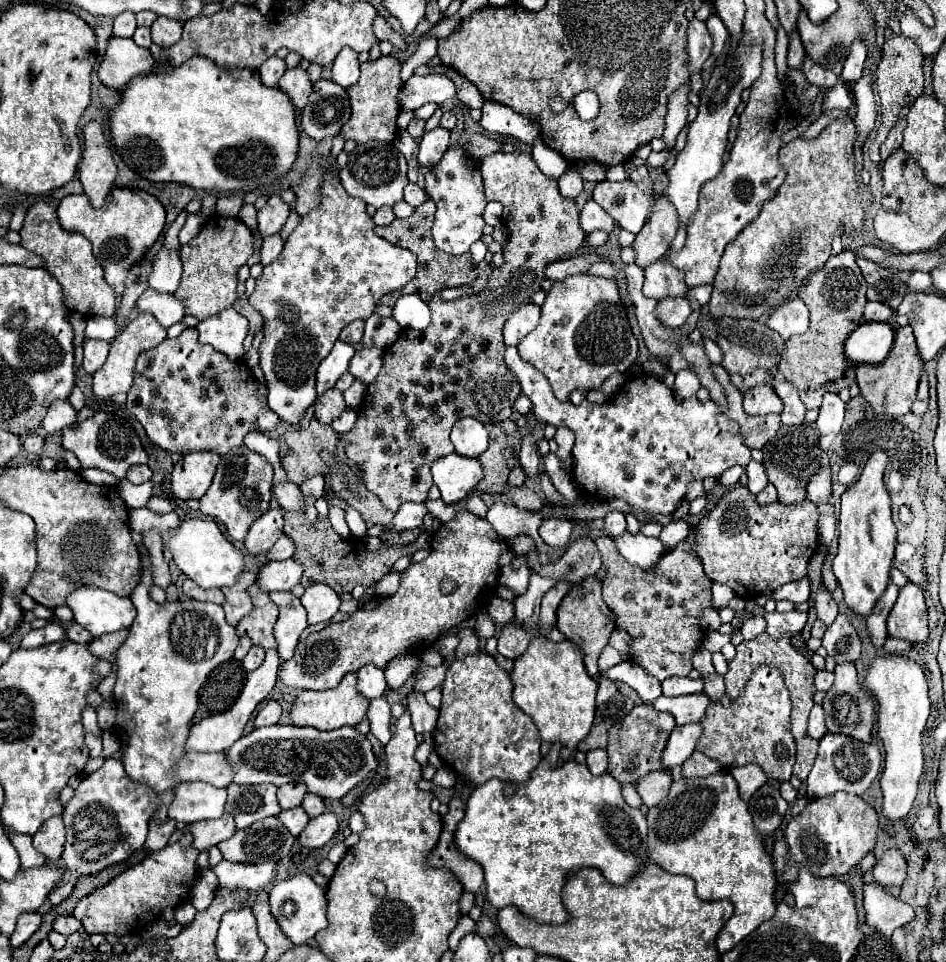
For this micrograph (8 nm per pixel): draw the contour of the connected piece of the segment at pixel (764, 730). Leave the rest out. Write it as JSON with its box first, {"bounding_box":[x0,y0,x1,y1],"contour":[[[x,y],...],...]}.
{"bounding_box":[696,665,796,783],"contour":[[[760,665],[746,685],[746,693],[732,701],[728,707],[722,703],[710,703],[700,725],[702,735],[696,743],[704,755],[718,759],[722,767],[738,767],[756,763],[762,767],[766,777],[774,783],[788,781],[792,775],[796,745],[790,733],[790,697],[778,669]]]}

